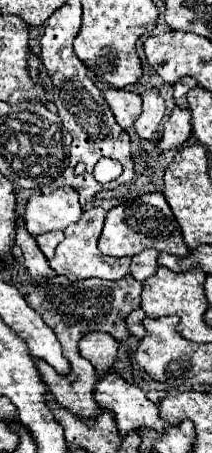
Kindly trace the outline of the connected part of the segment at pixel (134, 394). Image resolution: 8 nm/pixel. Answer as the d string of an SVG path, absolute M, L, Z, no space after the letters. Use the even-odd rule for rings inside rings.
M118 373L98 375L98 383L94 387L94 399L100 407L110 409L114 413L118 431L124 435L138 427L150 427L156 431L164 431L164 419L158 413L158 407L144 395L144 391L136 385L130 385Z

